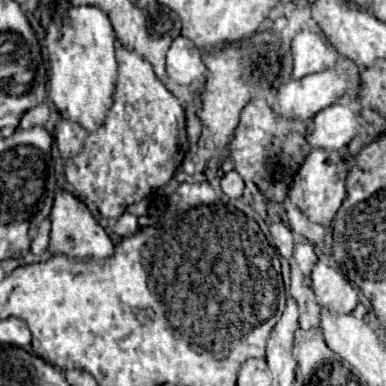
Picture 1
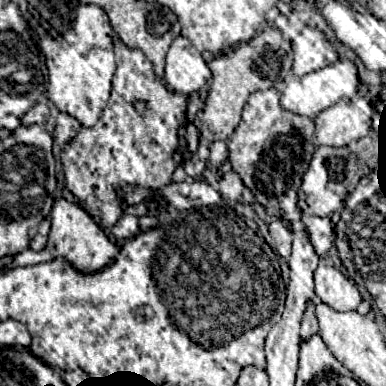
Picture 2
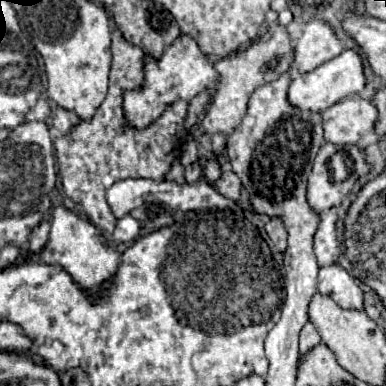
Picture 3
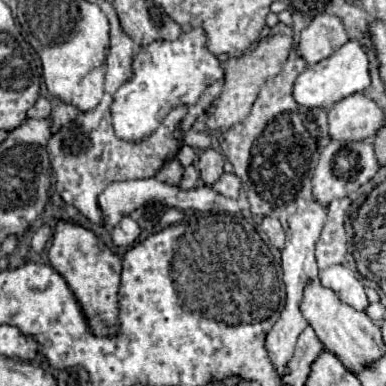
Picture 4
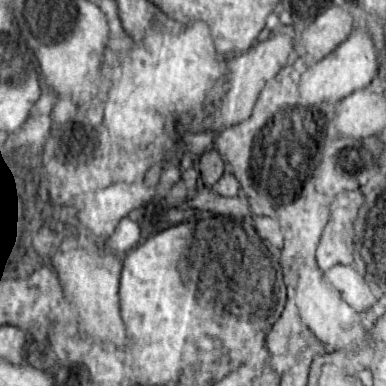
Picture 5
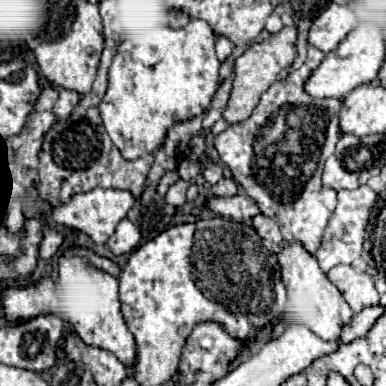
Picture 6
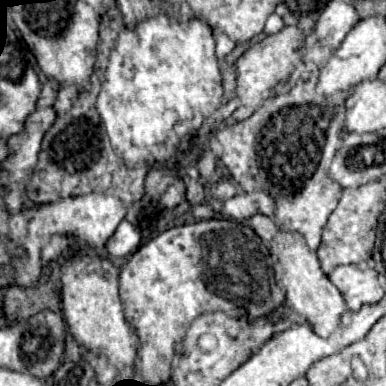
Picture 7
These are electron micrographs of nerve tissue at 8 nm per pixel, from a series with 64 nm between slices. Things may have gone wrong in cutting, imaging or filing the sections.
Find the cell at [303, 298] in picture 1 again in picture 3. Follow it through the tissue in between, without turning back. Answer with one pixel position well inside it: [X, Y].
[310, 338]

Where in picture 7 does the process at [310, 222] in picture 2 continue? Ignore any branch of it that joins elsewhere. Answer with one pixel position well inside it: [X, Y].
[350, 235]

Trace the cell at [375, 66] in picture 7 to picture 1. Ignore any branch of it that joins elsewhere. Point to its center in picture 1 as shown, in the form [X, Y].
[302, 99]

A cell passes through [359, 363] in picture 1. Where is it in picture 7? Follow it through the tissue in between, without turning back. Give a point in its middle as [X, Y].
[298, 271]

